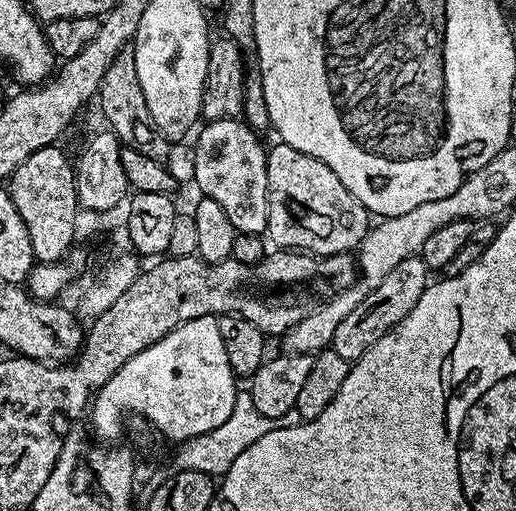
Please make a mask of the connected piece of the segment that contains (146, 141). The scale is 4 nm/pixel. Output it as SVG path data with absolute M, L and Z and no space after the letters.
M125 49L110 61L110 69L106 69L106 77L98 92L100 111L111 131L116 134L124 147L143 153L145 157L167 160L170 141L152 124L150 113L146 109L146 97L142 93L142 85L138 82L138 65L134 65L134 53Z

